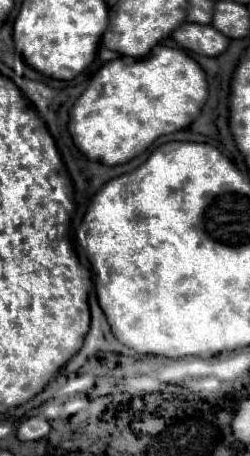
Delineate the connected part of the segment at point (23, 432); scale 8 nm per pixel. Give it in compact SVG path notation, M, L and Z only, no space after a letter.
M33 416L33 418L27 418L25 422L21 422L19 426L17 426L17 438L19 440L39 440L39 438L43 438L47 432L51 430L51 426L49 426L49 422L45 420L45 418L41 418L41 416Z

